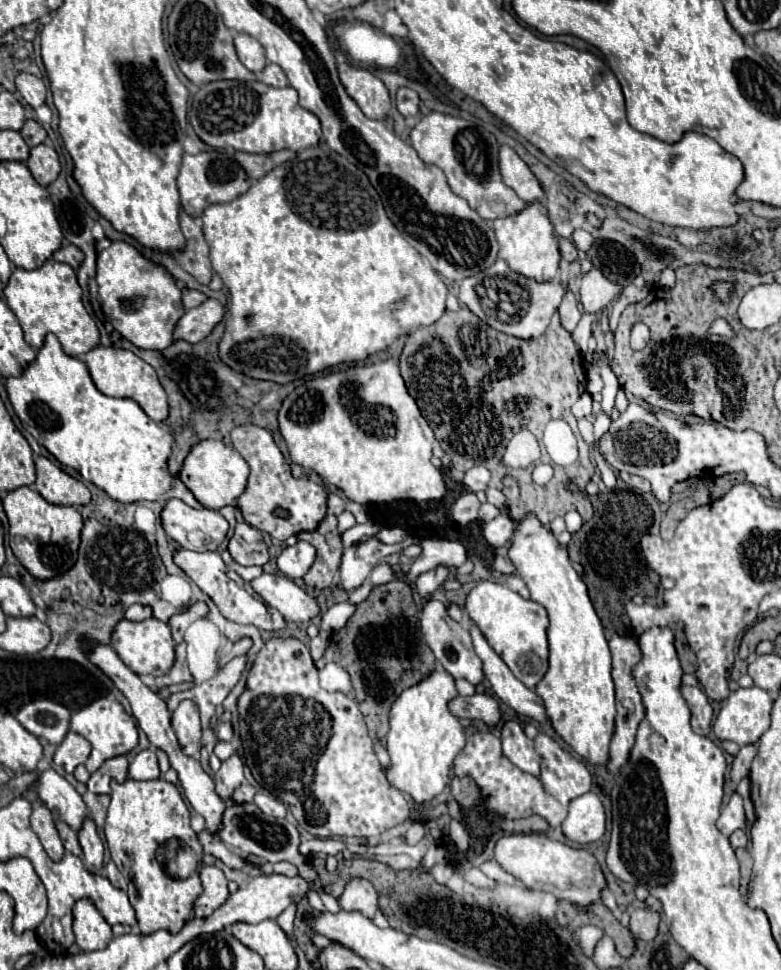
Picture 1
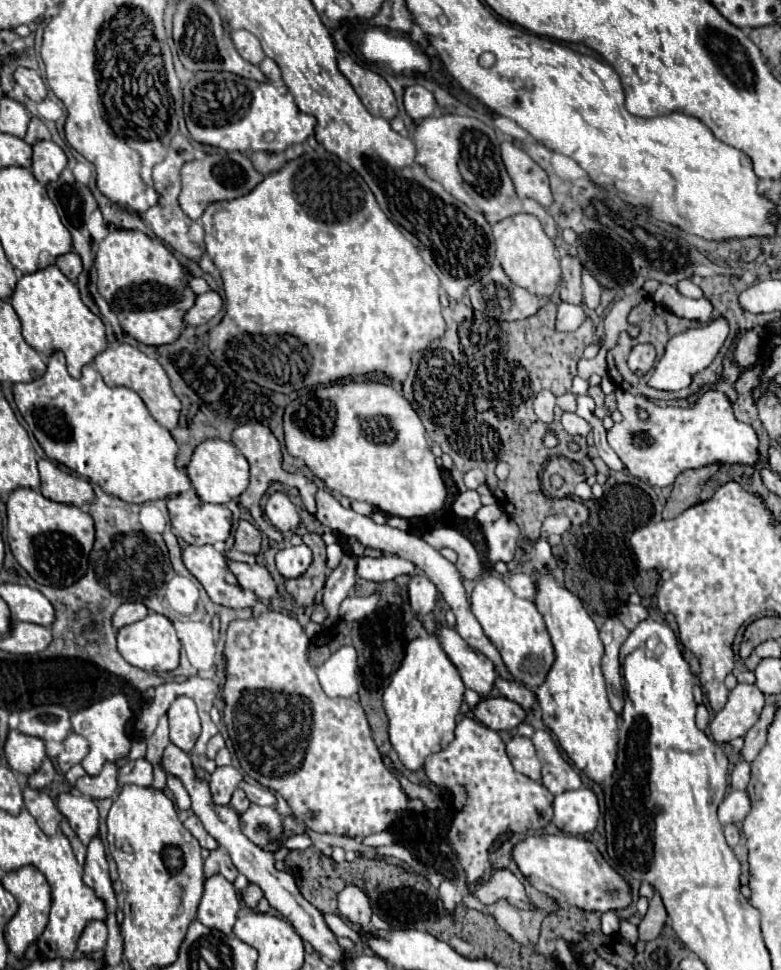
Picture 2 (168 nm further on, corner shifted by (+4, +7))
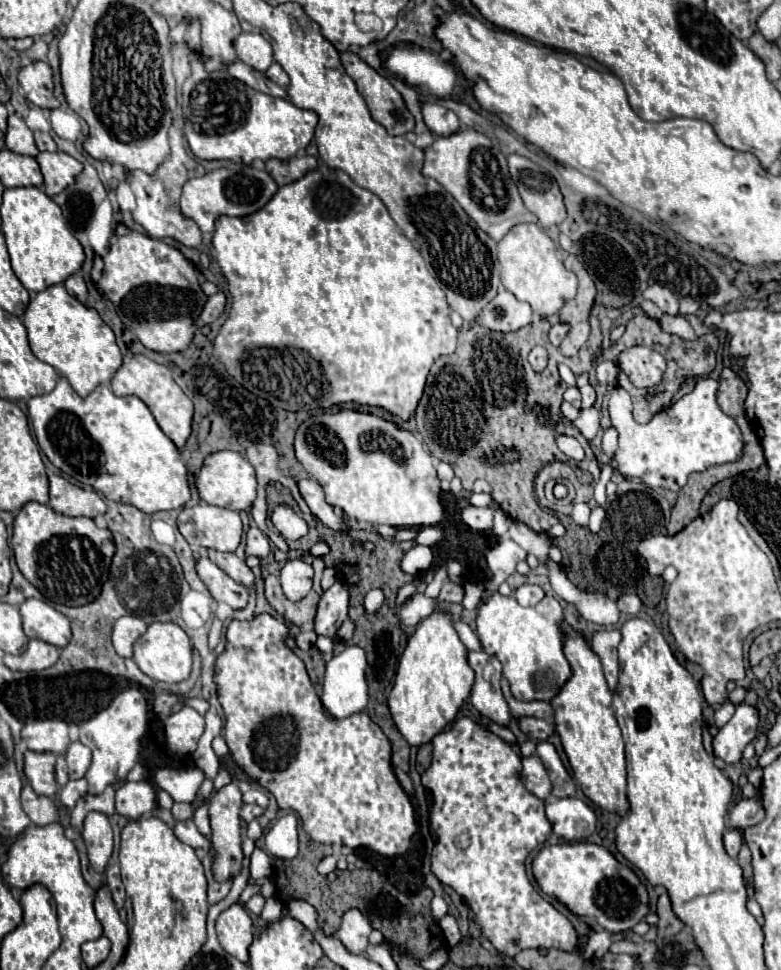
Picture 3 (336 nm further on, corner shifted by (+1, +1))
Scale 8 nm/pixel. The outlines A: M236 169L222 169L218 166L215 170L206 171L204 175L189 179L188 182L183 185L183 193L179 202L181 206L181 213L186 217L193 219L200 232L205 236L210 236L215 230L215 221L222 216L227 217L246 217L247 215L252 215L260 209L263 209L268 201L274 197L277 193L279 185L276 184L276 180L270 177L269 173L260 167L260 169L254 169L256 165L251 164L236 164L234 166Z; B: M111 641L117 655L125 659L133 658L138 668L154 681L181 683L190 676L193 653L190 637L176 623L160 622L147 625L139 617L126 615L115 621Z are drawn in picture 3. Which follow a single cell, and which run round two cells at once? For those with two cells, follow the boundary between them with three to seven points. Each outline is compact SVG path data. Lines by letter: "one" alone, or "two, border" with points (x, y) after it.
A: one
B: two, border (147, 625), (133, 643), (133, 657)

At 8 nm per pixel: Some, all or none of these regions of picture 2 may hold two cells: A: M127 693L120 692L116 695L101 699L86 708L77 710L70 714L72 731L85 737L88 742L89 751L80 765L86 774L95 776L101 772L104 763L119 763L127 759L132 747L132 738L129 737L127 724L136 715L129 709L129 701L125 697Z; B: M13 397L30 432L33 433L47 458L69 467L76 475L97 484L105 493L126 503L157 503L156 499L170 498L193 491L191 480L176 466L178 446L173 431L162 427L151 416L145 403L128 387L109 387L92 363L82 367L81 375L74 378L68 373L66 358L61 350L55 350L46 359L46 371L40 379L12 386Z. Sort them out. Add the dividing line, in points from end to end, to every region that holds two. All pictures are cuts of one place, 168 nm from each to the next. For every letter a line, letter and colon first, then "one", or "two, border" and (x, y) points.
A: one
B: one

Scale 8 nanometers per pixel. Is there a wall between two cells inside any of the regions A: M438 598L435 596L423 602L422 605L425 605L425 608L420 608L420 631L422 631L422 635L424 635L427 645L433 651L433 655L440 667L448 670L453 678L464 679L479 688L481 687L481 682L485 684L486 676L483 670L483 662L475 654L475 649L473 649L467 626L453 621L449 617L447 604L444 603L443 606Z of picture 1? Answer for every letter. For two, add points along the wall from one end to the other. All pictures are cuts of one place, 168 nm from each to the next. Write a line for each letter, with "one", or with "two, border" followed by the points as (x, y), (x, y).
A: one

